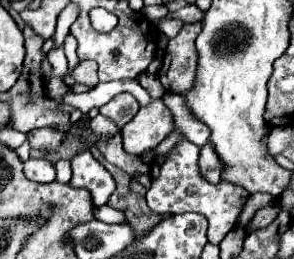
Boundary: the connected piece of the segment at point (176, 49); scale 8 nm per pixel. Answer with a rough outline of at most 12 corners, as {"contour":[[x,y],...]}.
{"contour":[[201,23],[183,25],[157,77],[171,93],[191,87]]}

